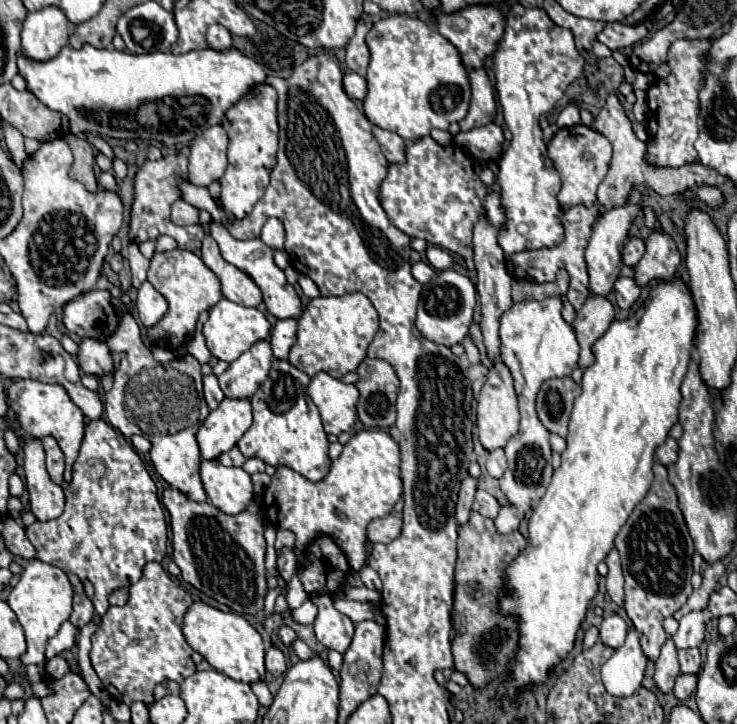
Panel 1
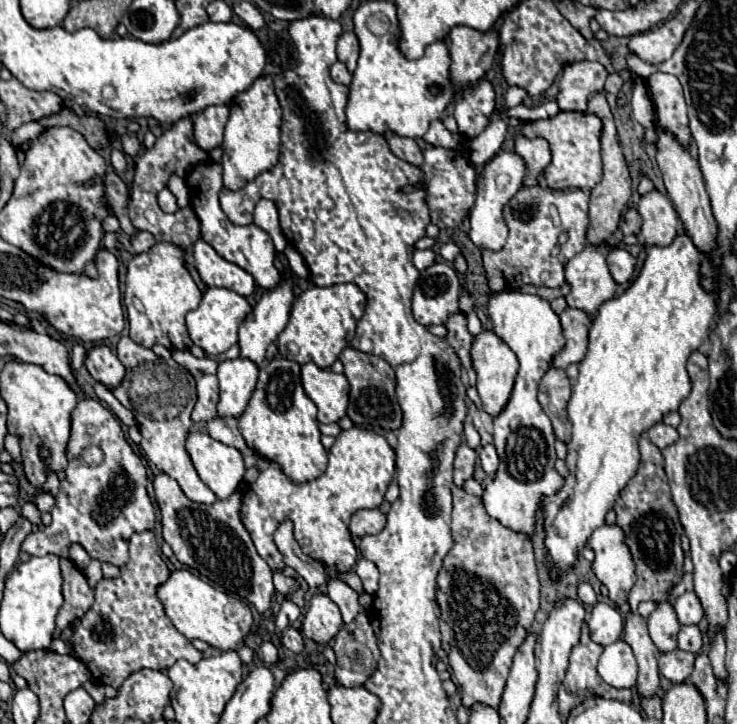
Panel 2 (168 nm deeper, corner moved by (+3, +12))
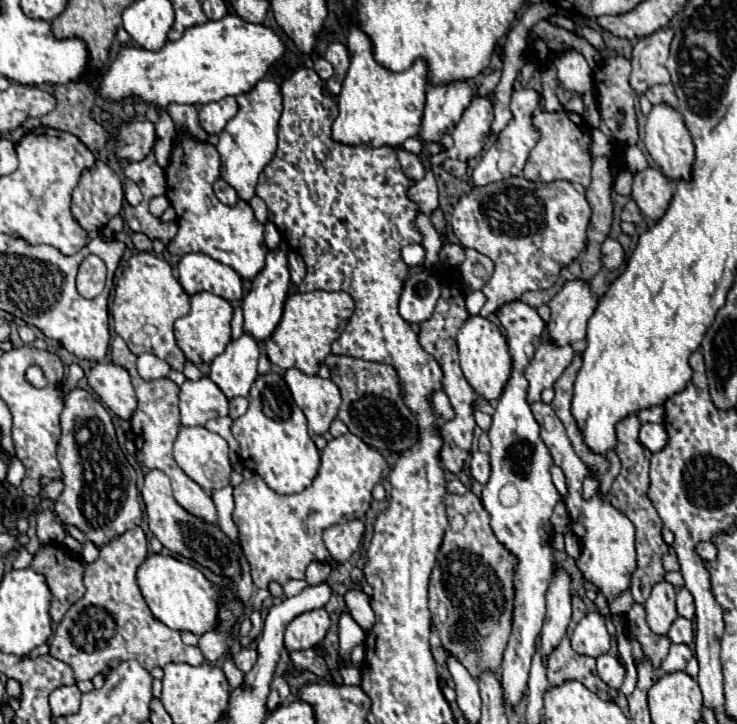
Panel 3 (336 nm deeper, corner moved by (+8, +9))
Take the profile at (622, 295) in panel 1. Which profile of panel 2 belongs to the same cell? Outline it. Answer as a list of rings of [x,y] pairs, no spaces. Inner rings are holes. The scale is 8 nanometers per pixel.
[[[615,248],[609,256],[607,256],[607,264],[611,270],[611,276],[617,284],[625,284],[631,280],[633,270],[635,270],[635,258],[623,250],[623,248]]]

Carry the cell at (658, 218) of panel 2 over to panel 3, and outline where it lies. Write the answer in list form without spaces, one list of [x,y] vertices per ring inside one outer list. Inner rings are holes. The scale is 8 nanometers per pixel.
[[[646,167],[634,175],[632,199],[638,203],[644,217],[656,221],[668,209],[674,193],[672,189],[674,183],[658,167]]]

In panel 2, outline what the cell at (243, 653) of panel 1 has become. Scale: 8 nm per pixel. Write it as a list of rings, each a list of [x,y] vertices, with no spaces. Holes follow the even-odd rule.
[[[189,570],[171,572],[169,580],[159,586],[157,596],[163,602],[165,612],[173,620],[175,628],[189,640],[199,638],[205,640],[209,646],[227,652],[239,650],[241,644],[245,644],[247,636],[253,632],[253,614],[247,602],[241,602],[215,590],[211,584],[203,582]]]

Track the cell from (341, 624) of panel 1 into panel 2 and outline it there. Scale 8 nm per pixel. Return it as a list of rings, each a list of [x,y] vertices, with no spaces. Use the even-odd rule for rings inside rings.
[[[315,592],[309,602],[309,610],[303,618],[303,634],[317,644],[329,644],[343,628],[339,606],[323,592]]]

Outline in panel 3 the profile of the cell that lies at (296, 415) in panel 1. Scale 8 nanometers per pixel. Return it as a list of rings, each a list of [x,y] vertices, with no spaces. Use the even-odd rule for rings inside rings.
[[[280,373],[258,377],[250,389],[250,407],[232,425],[232,435],[240,443],[242,465],[258,473],[266,485],[280,493],[292,495],[306,489],[318,473],[320,455],[306,431],[306,417],[296,407]]]

